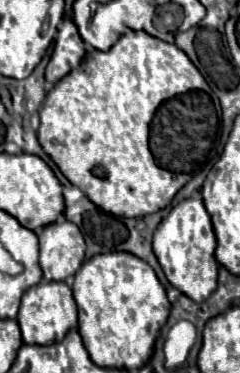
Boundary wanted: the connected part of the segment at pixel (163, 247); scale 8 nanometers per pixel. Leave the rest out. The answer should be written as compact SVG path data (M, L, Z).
M189 197L181 201L171 213L157 225L153 235L153 253L169 279L169 283L185 293L189 299L201 303L217 289L219 263L215 259L217 239L213 233L211 217L199 197Z

